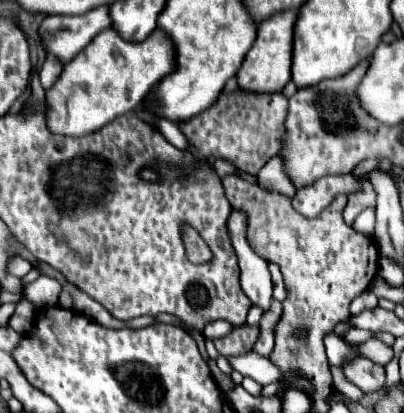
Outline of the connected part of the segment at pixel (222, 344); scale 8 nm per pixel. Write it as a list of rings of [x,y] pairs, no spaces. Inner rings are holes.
[[[242,324],[242,328],[236,328],[230,336],[226,338],[220,338],[220,340],[214,340],[216,344],[216,350],[230,358],[230,356],[238,356],[242,352],[250,352],[252,344],[256,342],[256,338],[260,336],[260,328],[258,326],[248,326],[248,324]]]

